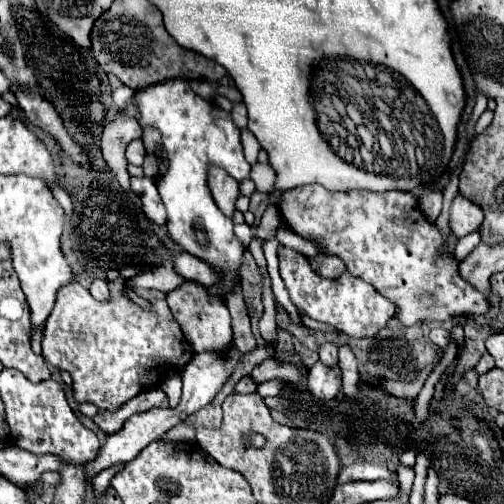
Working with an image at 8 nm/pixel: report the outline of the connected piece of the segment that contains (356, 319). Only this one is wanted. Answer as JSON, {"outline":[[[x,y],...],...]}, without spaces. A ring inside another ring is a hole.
{"outline":[[[278,247],[278,257],[280,257],[280,275],[290,291],[294,305],[306,311],[308,317],[334,325],[342,335],[356,339],[376,335],[376,331],[380,331],[386,325],[386,321],[394,315],[394,303],[378,295],[378,291],[372,285],[364,283],[362,279],[356,279],[350,273],[344,273],[338,279],[324,279],[320,275],[314,275],[306,257],[288,247]]]}

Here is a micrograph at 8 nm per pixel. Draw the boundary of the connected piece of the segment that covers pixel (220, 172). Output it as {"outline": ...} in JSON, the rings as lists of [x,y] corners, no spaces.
{"outline":[[[212,165],[208,169],[208,185],[210,185],[212,197],[214,197],[216,205],[218,205],[218,209],[226,217],[232,217],[232,213],[234,213],[234,201],[240,195],[238,181],[232,175],[228,175],[224,169]]]}

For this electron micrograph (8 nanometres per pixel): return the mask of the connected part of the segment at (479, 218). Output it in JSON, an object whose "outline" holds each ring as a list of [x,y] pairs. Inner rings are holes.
{"outline":[[[460,195],[454,197],[450,207],[450,229],[456,237],[464,237],[468,233],[478,231],[482,221],[484,221],[482,209],[478,209],[468,199],[462,199]]]}

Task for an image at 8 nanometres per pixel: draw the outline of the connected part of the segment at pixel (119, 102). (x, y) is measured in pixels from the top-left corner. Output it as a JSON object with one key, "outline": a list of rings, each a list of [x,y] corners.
{"outline":[[[120,85],[114,93],[112,93],[112,99],[114,99],[114,105],[118,107],[118,109],[124,109],[124,105],[126,105],[126,101],[130,99],[134,95],[134,91],[130,89],[130,87],[126,87],[126,85]]]}

